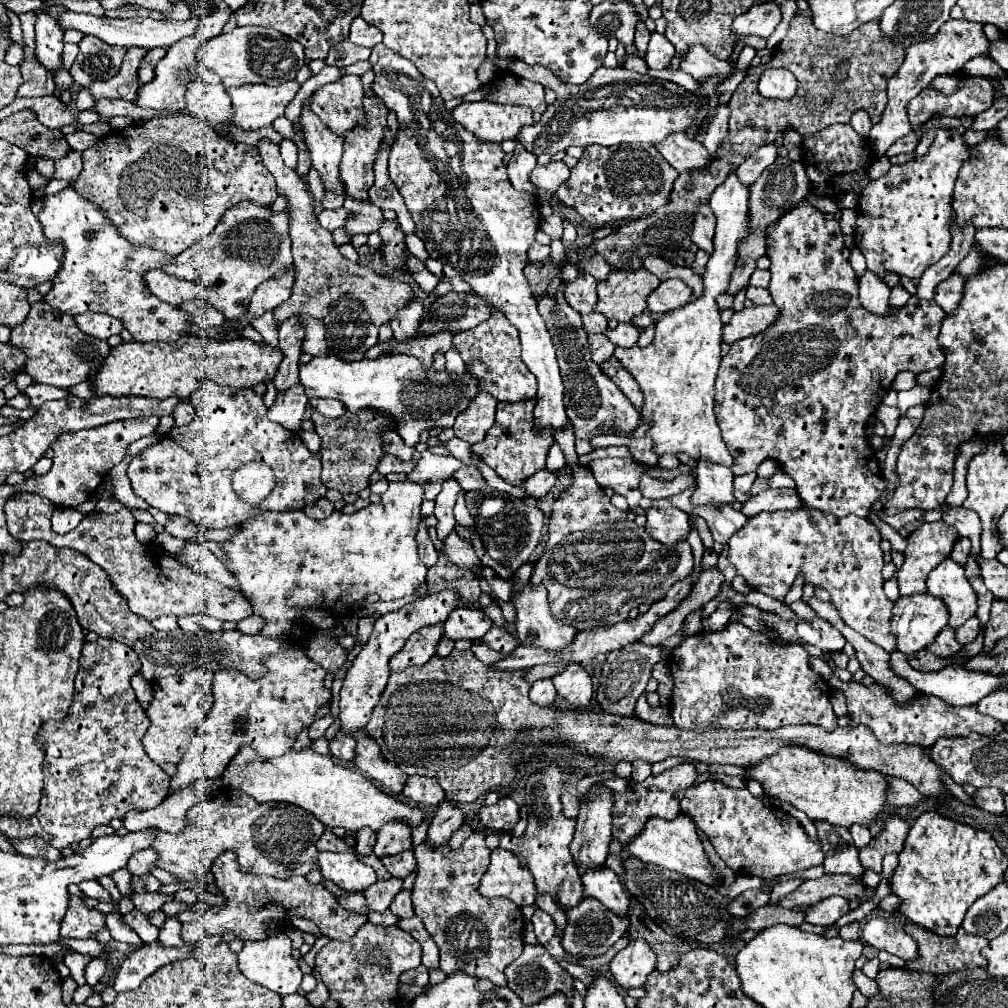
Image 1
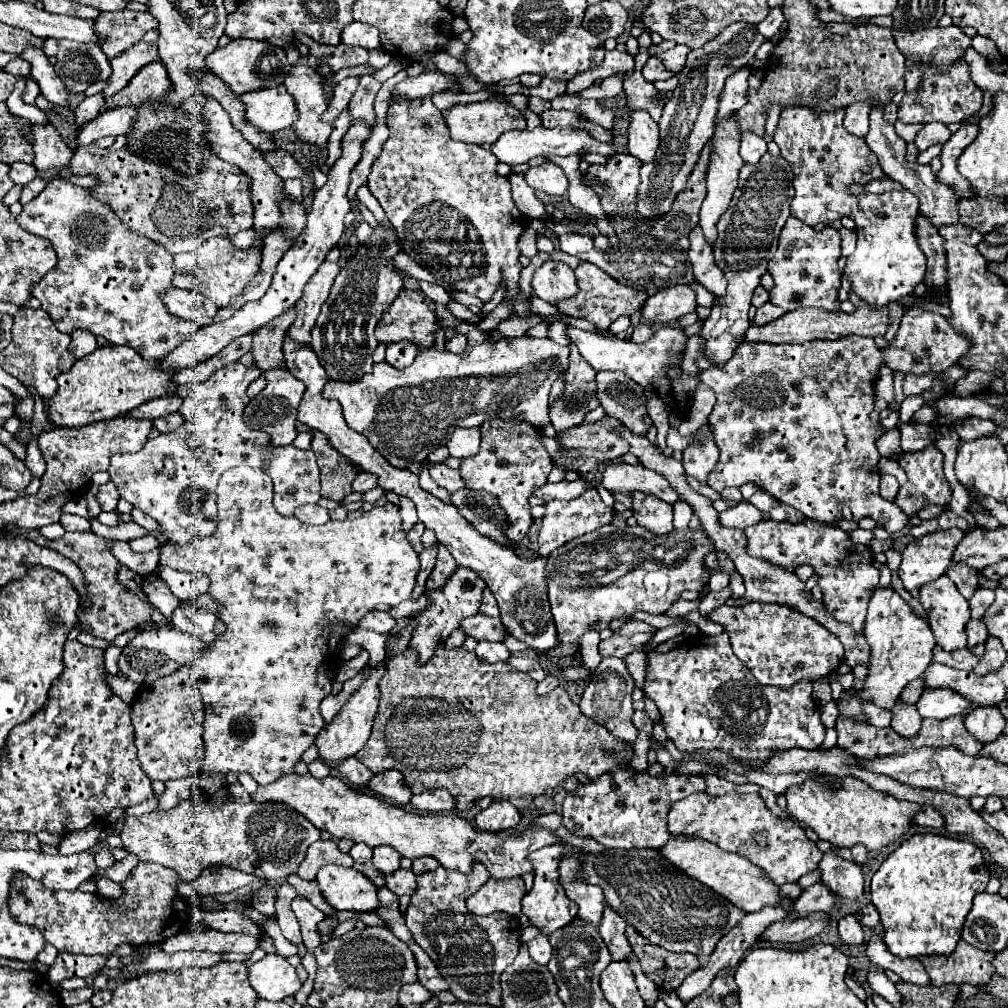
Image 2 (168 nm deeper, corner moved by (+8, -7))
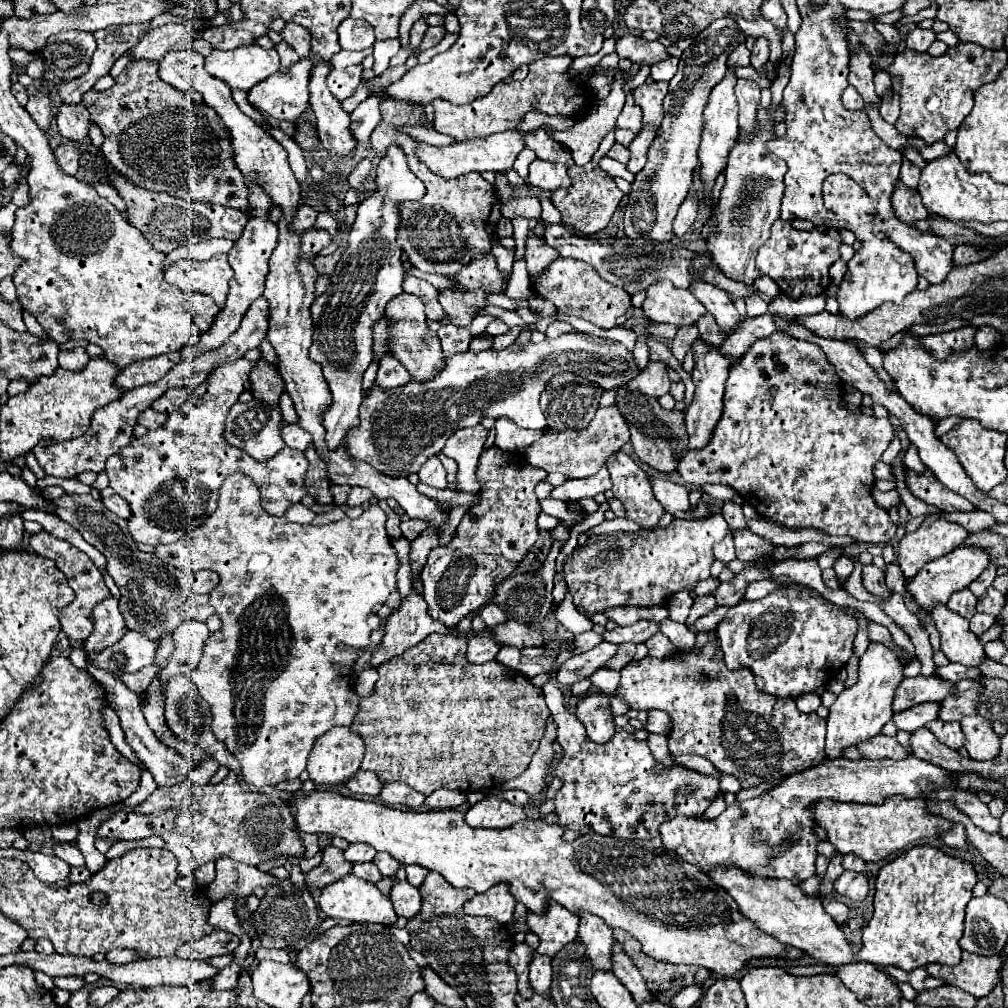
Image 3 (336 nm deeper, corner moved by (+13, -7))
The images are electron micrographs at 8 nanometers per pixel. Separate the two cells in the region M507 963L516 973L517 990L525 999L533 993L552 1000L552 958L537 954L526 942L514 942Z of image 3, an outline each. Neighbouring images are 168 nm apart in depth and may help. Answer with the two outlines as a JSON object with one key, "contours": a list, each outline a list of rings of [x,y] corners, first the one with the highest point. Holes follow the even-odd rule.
{"contours":[[[[514,942],[514,946],[509,950],[507,963],[516,973],[517,990],[525,999],[533,996],[534,989],[529,982],[529,965],[532,963],[534,951],[526,942]]],[[[536,952],[529,969],[529,982],[534,992],[552,1000],[552,958],[539,955]]]]}

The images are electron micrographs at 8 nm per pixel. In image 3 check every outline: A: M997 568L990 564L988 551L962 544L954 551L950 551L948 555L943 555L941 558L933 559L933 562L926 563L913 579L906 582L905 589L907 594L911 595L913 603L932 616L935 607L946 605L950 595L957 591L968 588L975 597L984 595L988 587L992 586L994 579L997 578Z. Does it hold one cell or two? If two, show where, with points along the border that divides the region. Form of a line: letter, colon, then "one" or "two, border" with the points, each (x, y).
A: two, border (990, 564), (978, 575), (968, 587)

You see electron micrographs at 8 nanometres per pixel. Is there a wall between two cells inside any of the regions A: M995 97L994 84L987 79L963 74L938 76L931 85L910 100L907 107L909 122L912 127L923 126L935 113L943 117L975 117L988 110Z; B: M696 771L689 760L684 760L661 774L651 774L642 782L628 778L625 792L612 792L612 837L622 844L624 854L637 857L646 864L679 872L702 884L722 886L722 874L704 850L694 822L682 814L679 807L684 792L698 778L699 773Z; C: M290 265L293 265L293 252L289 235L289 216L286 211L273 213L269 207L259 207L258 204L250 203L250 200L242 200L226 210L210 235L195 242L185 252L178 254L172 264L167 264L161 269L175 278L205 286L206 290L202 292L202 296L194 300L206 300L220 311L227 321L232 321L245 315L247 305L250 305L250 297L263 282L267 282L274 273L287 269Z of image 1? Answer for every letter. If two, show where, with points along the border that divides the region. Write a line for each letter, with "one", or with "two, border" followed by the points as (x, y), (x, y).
A: two, border (959, 74), (957, 87), (948, 94), (930, 86)
B: two, border (680, 813), (672, 819), (652, 817), (625, 848)
C: one

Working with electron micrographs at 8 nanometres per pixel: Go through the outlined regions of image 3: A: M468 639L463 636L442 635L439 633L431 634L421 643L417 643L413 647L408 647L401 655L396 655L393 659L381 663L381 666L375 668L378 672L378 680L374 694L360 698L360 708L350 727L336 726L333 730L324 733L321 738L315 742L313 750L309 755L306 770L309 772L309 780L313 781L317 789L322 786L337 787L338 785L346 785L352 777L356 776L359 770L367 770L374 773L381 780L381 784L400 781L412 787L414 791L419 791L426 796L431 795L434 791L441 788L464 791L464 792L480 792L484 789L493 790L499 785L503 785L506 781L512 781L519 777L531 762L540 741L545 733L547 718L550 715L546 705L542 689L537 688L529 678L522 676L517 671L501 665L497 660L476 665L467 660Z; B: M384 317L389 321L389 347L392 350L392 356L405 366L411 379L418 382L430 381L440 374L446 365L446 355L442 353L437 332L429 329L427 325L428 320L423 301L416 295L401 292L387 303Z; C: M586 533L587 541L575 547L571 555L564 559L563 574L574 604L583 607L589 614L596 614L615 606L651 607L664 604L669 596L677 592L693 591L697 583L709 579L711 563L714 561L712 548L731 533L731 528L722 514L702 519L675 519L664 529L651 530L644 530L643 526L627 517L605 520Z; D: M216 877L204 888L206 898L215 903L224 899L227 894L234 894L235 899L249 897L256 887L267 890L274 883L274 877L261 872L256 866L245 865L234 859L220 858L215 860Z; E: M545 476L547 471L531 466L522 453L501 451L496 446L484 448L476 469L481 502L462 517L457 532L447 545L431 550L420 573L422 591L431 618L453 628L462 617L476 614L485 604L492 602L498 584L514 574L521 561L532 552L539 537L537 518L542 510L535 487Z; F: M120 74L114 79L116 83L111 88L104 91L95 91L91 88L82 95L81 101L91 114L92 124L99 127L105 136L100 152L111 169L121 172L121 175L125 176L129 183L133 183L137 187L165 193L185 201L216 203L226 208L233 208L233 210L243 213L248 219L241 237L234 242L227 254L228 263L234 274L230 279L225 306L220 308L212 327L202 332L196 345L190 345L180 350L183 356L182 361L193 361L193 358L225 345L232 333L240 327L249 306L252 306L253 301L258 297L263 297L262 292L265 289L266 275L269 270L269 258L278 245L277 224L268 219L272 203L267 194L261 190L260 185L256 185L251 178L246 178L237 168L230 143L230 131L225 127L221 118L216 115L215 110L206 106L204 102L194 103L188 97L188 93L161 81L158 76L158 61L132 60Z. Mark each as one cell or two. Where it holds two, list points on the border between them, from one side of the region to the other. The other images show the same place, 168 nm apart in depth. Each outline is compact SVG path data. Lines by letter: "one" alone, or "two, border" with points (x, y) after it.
A: two, border (349, 728), (364, 742), (364, 753), (360, 762), (360, 769)
B: one
C: two, border (643, 530), (635, 532), (617, 530), (605, 534), (593, 534), (587, 538)
D: one
E: one
F: two, border (245, 177), (243, 181), (247, 186), (247, 198), (252, 208), (251, 217), (248, 219)

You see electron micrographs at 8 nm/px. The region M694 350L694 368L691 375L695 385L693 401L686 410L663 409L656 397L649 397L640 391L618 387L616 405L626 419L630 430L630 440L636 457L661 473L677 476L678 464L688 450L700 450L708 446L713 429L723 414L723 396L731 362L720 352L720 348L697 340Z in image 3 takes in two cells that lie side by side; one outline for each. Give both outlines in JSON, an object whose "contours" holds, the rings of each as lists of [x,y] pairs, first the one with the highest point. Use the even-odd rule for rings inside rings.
{"contours":[[[[704,340],[695,341],[692,349],[694,350],[694,368],[691,377],[695,385],[695,395],[691,405],[685,410],[685,421],[689,435],[689,450],[700,450],[708,446],[709,440],[712,439],[713,429],[723,414],[723,396],[731,362],[720,352],[720,348]]],[[[618,387],[616,405],[626,419],[630,430],[630,440],[636,457],[661,473],[677,476],[678,464],[689,450],[685,410],[663,409],[656,397],[649,397],[640,391]]]]}

